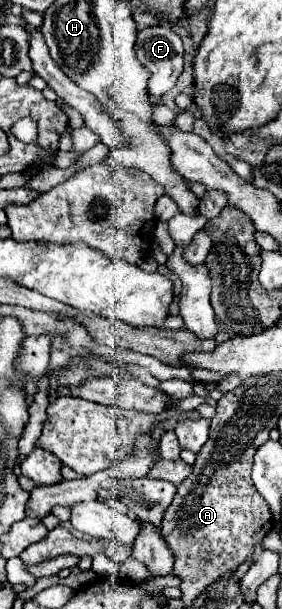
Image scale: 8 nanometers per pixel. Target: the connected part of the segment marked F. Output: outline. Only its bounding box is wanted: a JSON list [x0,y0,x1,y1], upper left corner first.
[135,24,183,98]

